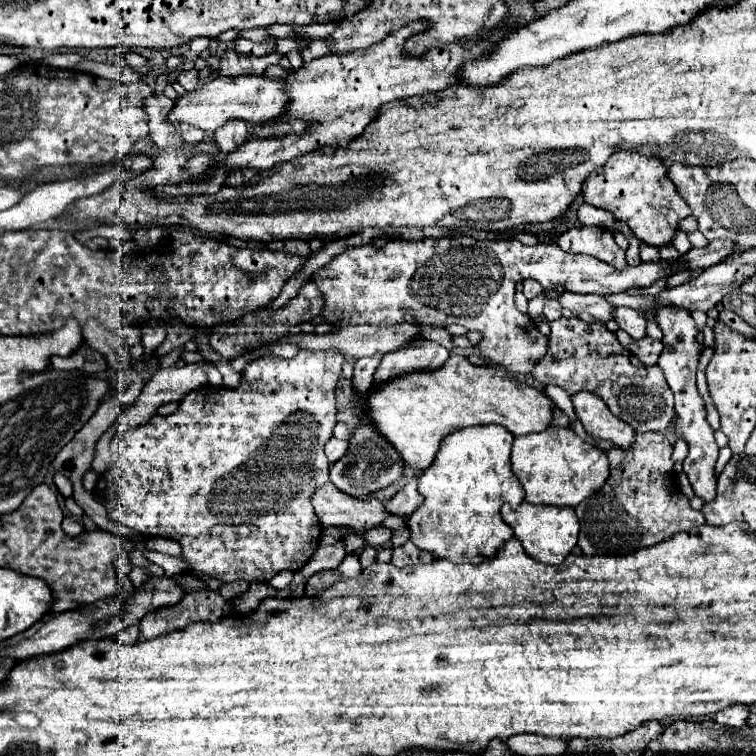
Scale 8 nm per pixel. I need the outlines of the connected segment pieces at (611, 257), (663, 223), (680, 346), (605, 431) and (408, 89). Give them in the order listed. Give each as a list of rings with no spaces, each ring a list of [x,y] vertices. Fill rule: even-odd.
[[[581,226],[581,228],[571,228],[563,232],[557,238],[557,246],[569,252],[575,252],[575,254],[593,256],[601,262],[611,264],[617,270],[623,270],[629,266],[625,260],[625,250],[621,250],[611,236],[613,234],[605,228]]]
[[[617,152],[605,168],[599,168],[589,176],[583,196],[585,202],[613,212],[613,216],[625,222],[641,242],[657,248],[667,246],[679,220],[691,214],[689,206],[677,196],[673,184],[669,184],[665,164],[661,164],[661,160],[645,160],[645,156],[637,156],[637,152]]]
[[[663,308],[657,312],[657,324],[663,330],[663,354],[659,356],[659,368],[665,374],[665,380],[669,388],[675,394],[675,414],[677,414],[677,424],[675,432],[687,440],[689,444],[689,454],[683,462],[683,472],[687,474],[695,496],[699,496],[703,502],[713,502],[715,500],[715,460],[719,454],[719,448],[713,438],[713,430],[705,420],[705,402],[697,390],[695,384],[695,372],[699,364],[699,354],[701,354],[701,344],[697,342],[697,328],[687,310],[671,310]]]
[[[581,390],[577,394],[571,394],[571,402],[585,432],[601,440],[611,440],[615,446],[621,448],[627,448],[633,442],[631,426],[613,416],[607,404],[597,394]]]
[[[413,22],[397,32],[391,32],[383,42],[373,44],[365,50],[355,50],[349,54],[327,54],[303,64],[299,70],[291,72],[283,80],[285,82],[283,90],[287,96],[287,106],[283,114],[279,118],[265,122],[265,126],[275,126],[291,120],[309,122],[309,126],[303,132],[299,134],[289,132],[283,136],[267,136],[267,138],[249,134],[247,140],[239,144],[233,152],[229,152],[225,160],[209,176],[201,180],[187,180],[181,184],[155,186],[153,192],[155,194],[215,194],[223,188],[227,176],[235,170],[243,170],[243,168],[271,170],[275,164],[293,160],[321,146],[345,146],[353,138],[361,136],[363,128],[377,114],[381,104],[391,100],[405,100],[411,96],[423,96],[427,92],[433,94],[451,86],[453,72],[457,72],[457,64],[461,64],[461,60],[467,60],[469,56],[481,56],[481,52],[489,48],[489,40],[497,40],[497,36],[503,36],[503,32],[491,32],[485,40],[481,40],[469,50],[459,44],[431,48],[421,60],[417,60],[403,50],[403,42],[405,38],[421,32],[423,28],[425,22]]]

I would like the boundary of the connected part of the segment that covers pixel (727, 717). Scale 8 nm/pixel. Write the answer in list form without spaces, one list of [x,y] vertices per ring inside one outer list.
[[[733,704],[731,708],[723,708],[721,712],[717,712],[715,720],[719,724],[723,724],[723,726],[745,728],[749,714],[751,714],[751,706],[747,706],[747,704]]]

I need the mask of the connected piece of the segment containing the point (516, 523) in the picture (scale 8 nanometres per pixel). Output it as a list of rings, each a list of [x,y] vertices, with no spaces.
[[[523,500],[517,508],[511,508],[509,504],[503,504],[501,516],[505,522],[513,528],[515,536],[525,546],[525,552],[543,564],[561,564],[567,554],[571,554],[573,546],[577,544],[579,536],[579,520],[575,516],[575,508],[559,508],[559,506],[547,506],[547,504],[531,504]]]

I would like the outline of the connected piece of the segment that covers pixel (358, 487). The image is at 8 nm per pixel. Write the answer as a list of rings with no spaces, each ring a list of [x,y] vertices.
[[[361,420],[359,430],[355,430],[355,436],[349,440],[349,444],[349,452],[331,466],[331,482],[339,490],[357,498],[365,498],[367,494],[393,484],[401,476],[401,458],[397,456],[397,452],[393,452],[393,448],[389,448],[389,444],[385,444],[385,440],[381,440],[381,436],[377,436],[377,432],[373,432],[373,428],[365,424],[365,420]]]

